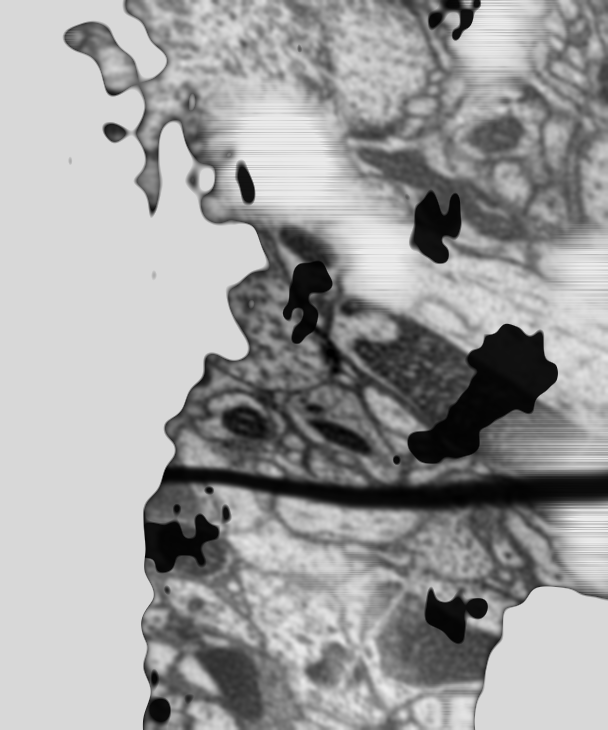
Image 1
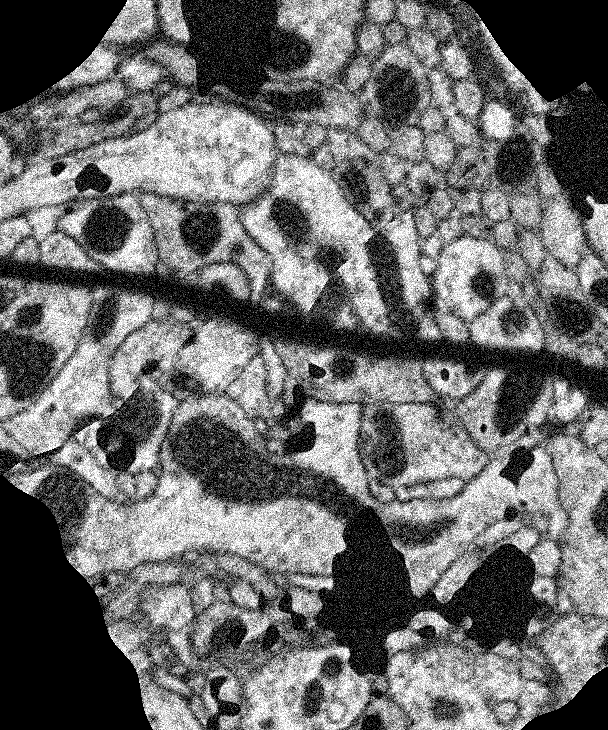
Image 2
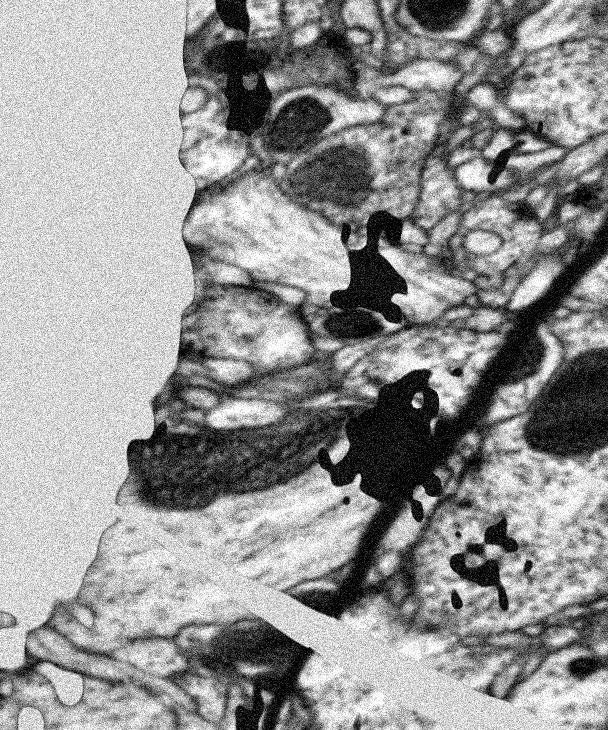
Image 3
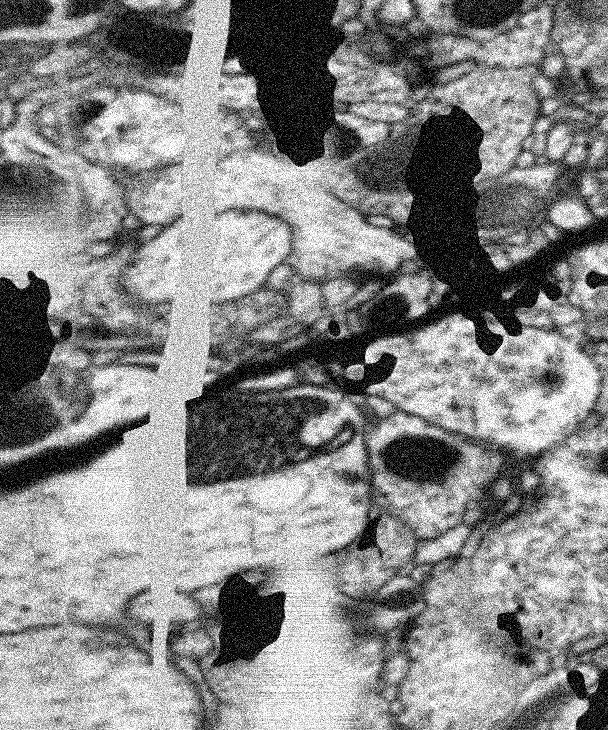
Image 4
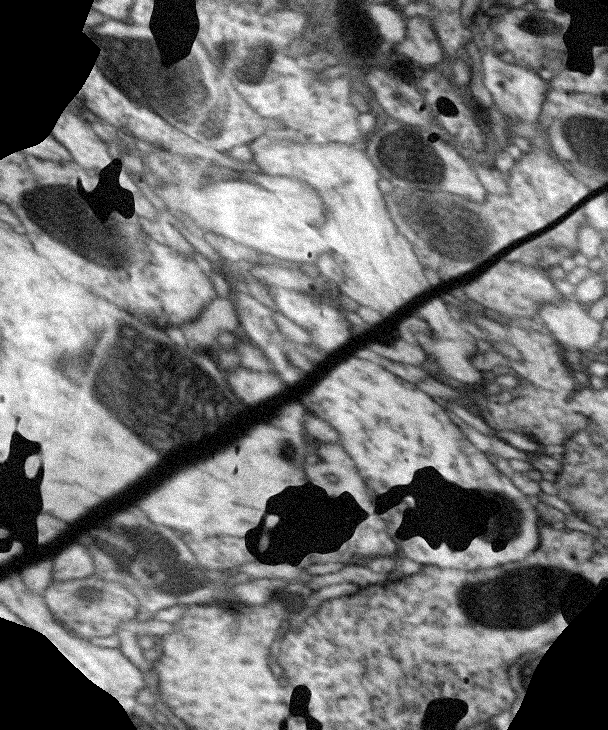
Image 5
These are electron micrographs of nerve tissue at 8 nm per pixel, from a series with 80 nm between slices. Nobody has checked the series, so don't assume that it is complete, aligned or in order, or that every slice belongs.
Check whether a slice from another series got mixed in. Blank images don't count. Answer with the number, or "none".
2

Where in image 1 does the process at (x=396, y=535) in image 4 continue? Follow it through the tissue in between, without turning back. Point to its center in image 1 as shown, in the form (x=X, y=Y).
(x=376, y=193)

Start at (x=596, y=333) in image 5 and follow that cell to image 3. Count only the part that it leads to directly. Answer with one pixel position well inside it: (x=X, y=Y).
(x=477, y=175)

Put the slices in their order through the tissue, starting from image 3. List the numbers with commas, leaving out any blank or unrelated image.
3, 5, 1, 4

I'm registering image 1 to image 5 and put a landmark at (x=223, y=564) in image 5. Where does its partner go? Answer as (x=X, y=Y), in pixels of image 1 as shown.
(x=370, y=181)

